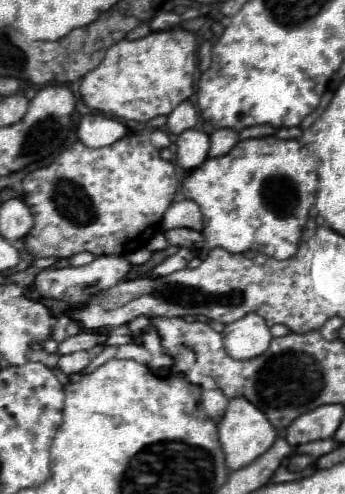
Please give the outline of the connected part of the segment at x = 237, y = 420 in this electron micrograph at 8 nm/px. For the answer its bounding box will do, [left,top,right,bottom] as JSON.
[218,396,276,470]

